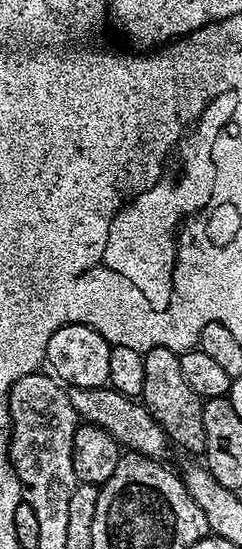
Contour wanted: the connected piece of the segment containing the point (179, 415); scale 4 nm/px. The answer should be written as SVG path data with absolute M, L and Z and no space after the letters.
M163 346L145 350L143 356L146 364L146 388L142 395L144 405L175 447L181 446L188 454L203 455L206 448L206 423L202 420L204 402L194 388L186 384L182 376L180 354Z

